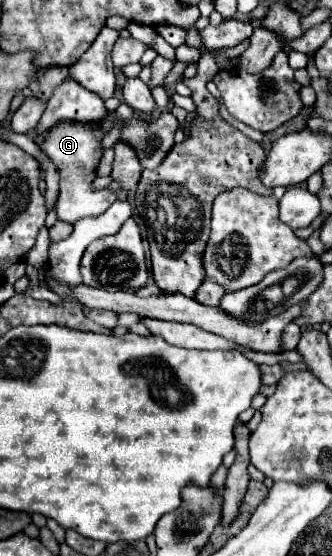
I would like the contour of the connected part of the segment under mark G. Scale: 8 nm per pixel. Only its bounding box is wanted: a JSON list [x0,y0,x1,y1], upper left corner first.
[40,120,116,224]

